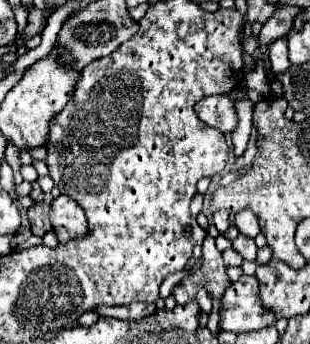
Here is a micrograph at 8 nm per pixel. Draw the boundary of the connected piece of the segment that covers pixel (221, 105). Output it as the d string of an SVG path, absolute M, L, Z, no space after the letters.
M213 95L201 99L195 111L203 123L229 135L237 127L237 109L233 109L233 105L235 103L227 95Z

